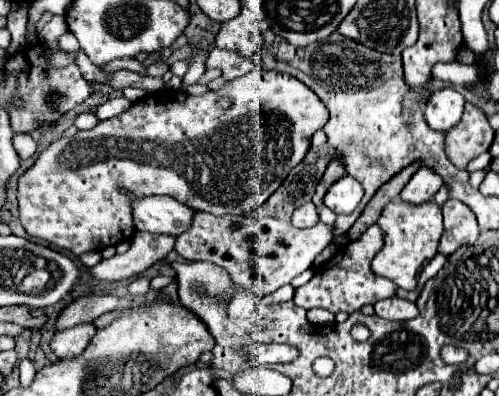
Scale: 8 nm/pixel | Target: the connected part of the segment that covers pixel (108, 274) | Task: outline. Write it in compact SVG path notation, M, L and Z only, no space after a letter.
M135 233L131 247L123 255L101 259L89 273L97 281L123 281L145 273L155 263L163 261L173 249L175 237L169 235L143 235Z

